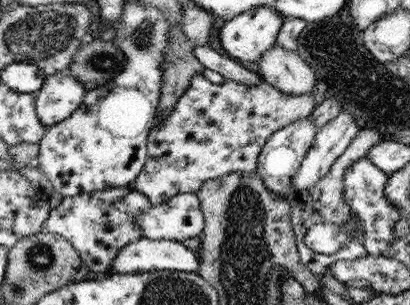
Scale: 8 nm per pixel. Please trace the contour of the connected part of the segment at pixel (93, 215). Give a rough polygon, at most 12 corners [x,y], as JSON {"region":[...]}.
{"region":[[132,187],[64,197],[47,226],[73,245],[83,275],[107,276],[144,238],[150,199]]}

